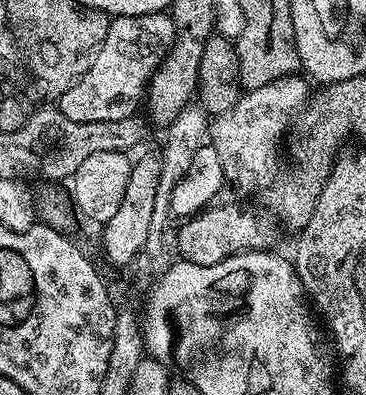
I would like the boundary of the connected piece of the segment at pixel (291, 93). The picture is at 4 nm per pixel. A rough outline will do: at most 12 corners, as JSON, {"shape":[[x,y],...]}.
{"shape":[[304,75],[244,93],[208,125],[225,179],[249,196],[278,175],[311,100]]}

